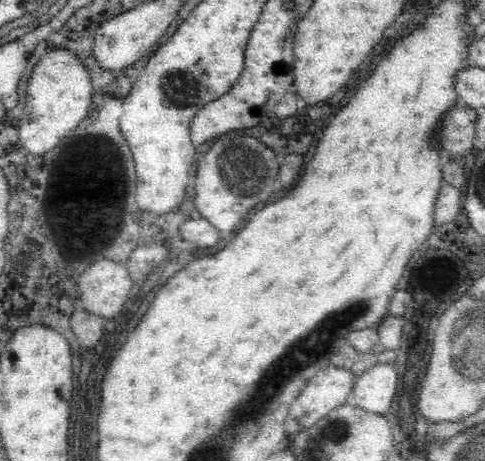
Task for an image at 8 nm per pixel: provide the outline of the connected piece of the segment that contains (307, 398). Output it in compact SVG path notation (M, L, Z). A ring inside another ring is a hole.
M328 365L316 372L301 389L296 401L290 407L290 413L286 417L286 431L289 436L303 429L312 427L319 419L328 415L336 407L350 402L350 396L353 391L353 385L356 377L346 369Z

